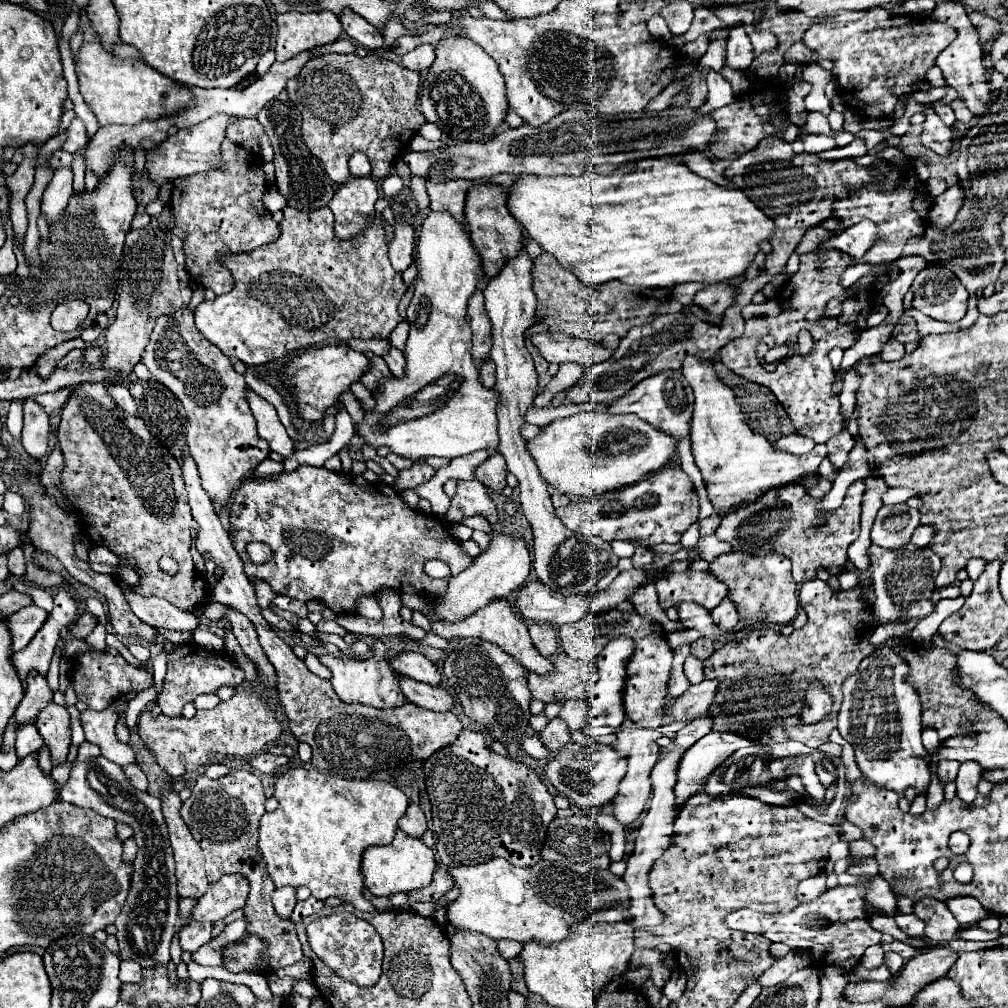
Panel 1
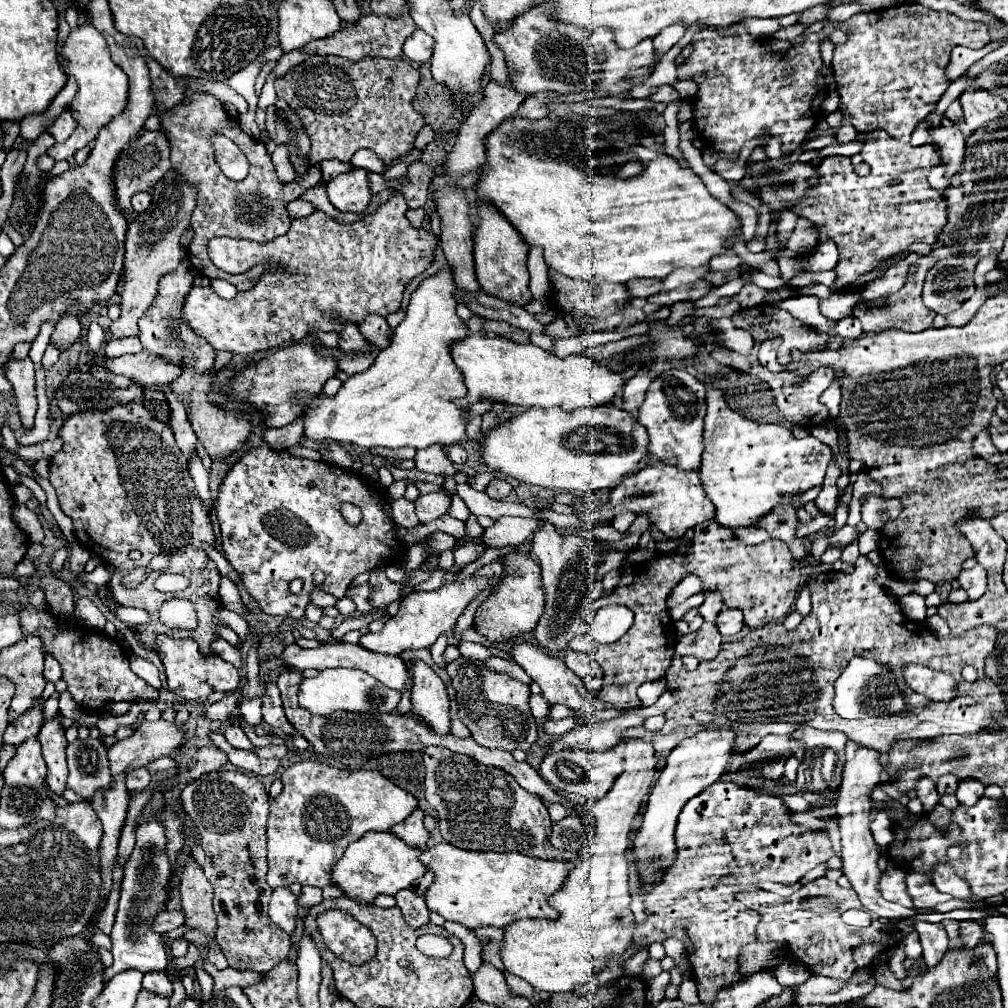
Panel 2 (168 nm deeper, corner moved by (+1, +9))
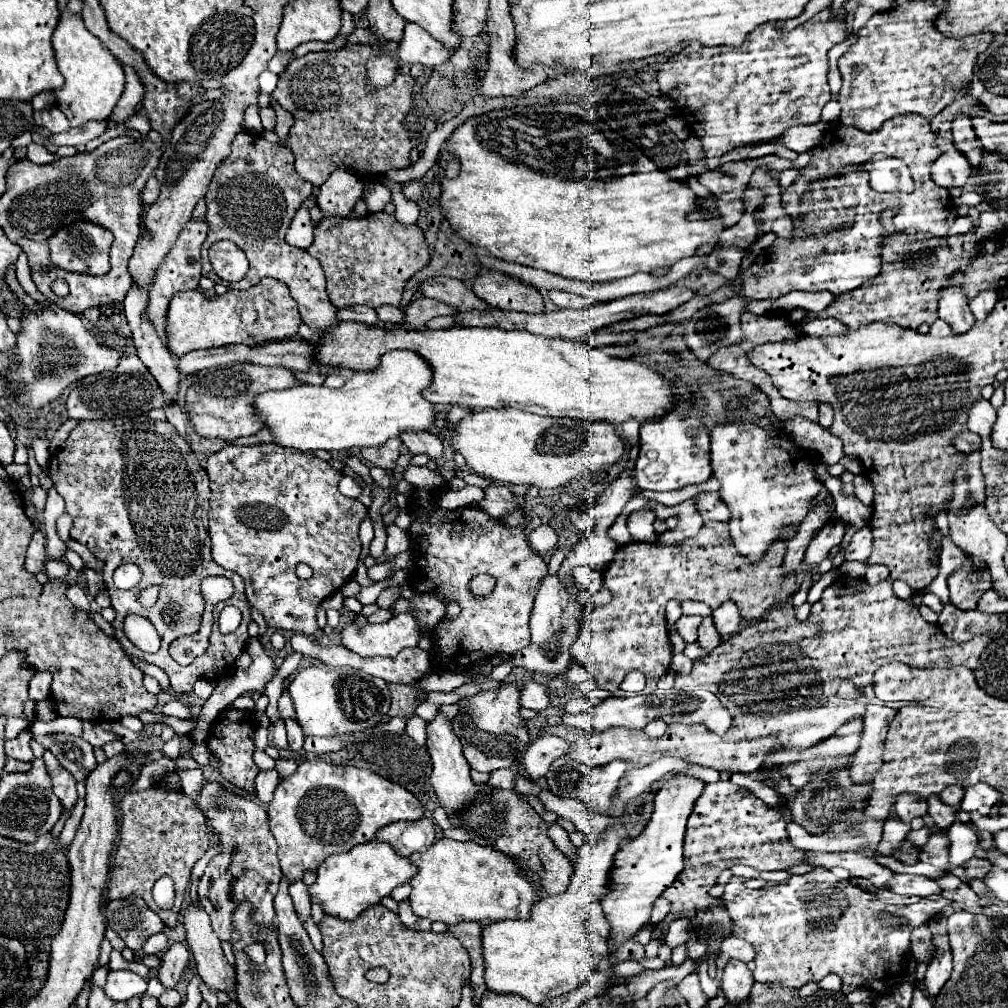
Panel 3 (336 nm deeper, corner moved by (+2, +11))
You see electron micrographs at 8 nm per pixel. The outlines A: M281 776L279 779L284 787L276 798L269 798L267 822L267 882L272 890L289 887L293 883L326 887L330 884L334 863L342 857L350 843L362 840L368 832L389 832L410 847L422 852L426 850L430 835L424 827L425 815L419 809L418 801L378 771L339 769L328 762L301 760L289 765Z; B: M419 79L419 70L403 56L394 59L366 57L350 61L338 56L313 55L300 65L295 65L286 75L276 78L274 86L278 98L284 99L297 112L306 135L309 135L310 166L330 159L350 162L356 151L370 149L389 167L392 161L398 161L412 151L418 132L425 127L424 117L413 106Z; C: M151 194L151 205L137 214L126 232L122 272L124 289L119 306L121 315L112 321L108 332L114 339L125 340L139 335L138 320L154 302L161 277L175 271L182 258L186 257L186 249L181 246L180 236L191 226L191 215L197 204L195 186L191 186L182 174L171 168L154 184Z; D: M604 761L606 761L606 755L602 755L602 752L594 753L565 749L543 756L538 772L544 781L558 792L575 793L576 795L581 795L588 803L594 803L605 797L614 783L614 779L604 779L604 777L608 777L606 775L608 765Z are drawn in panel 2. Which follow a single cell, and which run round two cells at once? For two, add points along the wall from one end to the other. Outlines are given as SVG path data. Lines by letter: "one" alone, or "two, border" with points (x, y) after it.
A: two, border (418, 808), (406, 818), (394, 824), (389, 829), (389, 832)
B: one
C: one
D: one

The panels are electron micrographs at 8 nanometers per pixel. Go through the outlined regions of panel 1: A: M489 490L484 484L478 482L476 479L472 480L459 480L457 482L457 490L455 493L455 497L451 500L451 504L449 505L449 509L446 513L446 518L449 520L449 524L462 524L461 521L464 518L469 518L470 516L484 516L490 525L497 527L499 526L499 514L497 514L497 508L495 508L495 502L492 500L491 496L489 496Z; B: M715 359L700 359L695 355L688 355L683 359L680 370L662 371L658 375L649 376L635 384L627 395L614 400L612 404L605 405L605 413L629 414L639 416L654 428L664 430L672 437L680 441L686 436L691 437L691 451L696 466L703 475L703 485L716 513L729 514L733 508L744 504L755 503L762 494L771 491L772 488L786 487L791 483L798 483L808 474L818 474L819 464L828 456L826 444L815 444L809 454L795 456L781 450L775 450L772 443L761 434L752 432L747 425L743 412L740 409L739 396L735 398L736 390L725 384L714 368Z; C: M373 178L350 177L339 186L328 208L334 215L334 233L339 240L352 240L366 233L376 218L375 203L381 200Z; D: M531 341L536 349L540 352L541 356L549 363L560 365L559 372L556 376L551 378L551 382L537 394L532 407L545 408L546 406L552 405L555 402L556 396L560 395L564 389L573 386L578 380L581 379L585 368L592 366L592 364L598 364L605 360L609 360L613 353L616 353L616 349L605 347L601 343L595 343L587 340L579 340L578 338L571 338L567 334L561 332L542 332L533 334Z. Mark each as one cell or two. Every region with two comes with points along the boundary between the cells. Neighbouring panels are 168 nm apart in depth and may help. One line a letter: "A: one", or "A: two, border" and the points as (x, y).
A: one
B: two, border (680, 369), (690, 385), (694, 398), (689, 425), (690, 434)
C: one
D: two, border (559, 364), (574, 362), (579, 363), (584, 368)

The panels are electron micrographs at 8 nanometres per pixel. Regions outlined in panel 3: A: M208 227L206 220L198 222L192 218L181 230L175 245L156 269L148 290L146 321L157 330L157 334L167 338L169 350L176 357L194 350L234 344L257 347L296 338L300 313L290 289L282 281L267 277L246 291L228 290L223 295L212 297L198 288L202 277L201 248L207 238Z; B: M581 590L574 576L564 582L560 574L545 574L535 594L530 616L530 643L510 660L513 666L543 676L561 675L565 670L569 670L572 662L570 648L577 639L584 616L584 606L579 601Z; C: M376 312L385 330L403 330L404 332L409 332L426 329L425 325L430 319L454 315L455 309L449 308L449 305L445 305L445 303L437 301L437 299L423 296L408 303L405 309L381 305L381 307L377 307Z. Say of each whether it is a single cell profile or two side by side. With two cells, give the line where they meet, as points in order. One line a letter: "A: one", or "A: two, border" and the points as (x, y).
A: two, border (198, 288), (182, 289), (170, 299), (166, 310), (167, 326), (165, 335)
B: one
C: two, border (404, 309), (403, 318), (400, 322), (388, 321), (381, 324)

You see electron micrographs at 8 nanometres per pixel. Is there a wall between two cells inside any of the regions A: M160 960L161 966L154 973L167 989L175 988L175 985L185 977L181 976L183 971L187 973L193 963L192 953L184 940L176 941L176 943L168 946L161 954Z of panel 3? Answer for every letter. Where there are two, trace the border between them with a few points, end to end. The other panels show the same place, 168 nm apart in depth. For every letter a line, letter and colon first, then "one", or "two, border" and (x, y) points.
A: one

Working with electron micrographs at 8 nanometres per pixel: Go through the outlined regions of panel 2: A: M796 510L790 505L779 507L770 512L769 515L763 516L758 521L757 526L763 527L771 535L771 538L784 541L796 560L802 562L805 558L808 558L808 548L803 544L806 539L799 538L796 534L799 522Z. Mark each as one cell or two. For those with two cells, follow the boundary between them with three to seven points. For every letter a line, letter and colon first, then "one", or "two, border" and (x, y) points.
A: one

